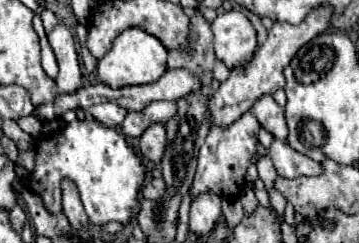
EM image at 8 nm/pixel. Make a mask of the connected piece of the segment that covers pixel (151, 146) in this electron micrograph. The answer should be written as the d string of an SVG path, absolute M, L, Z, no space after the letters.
M153 125L149 127L143 135L141 135L141 153L151 161L151 163L159 163L161 155L165 151L165 127L161 125Z

